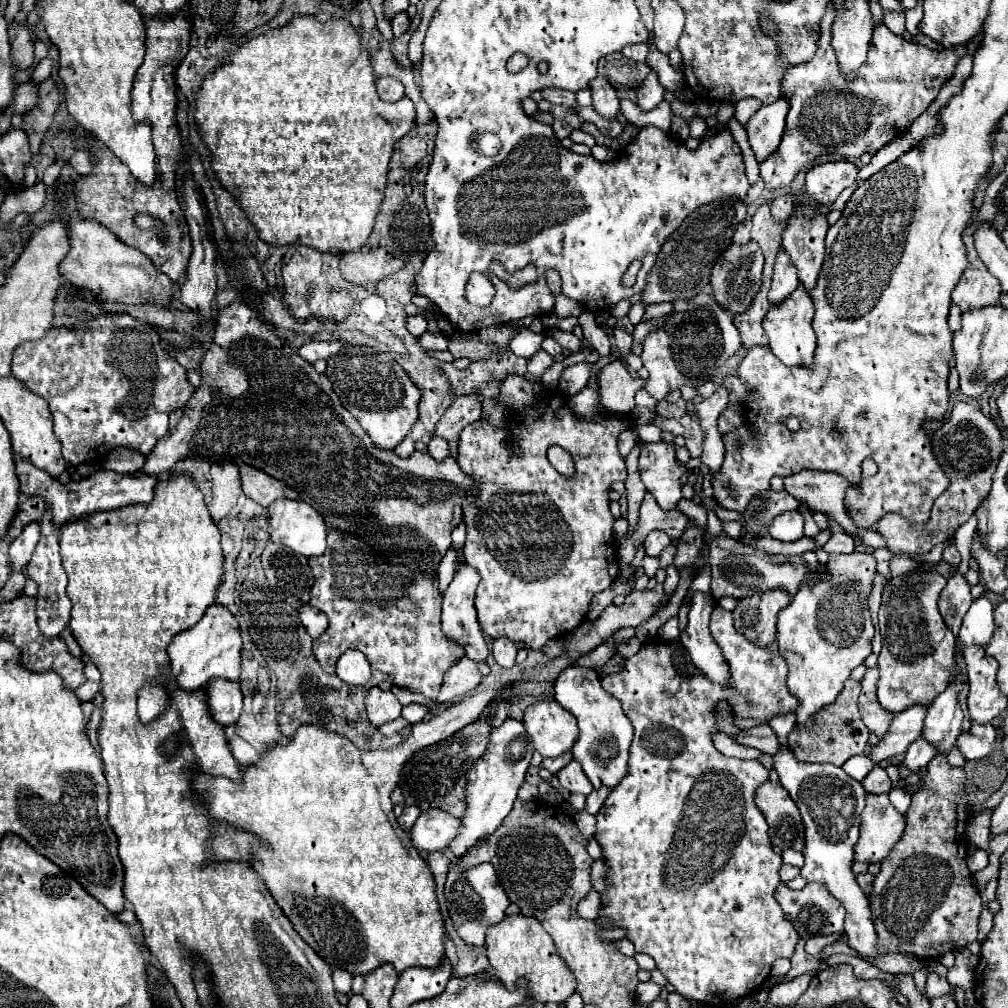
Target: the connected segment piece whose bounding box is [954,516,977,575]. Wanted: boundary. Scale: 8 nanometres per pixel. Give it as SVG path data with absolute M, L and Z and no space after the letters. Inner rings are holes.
M971 516L960 528L955 532L955 546L958 549L962 561L957 567L957 572L965 575L969 570L969 559L971 558L970 548L972 536L975 534L977 528L977 519Z

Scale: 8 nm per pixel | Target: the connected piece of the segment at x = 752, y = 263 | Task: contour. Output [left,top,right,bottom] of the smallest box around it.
[710,242,764,314]

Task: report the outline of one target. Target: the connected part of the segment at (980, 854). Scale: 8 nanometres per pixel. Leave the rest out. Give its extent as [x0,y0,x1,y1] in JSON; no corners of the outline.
[968,850,988,874]

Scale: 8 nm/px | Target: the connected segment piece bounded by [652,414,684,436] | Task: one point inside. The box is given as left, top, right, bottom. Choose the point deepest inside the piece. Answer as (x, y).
(665, 424)

